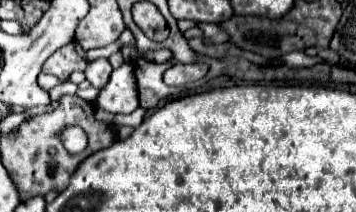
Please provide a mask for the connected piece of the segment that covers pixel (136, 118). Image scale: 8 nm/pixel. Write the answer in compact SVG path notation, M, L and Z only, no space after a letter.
M138 107L136 111L132 111L132 115L116 115L114 117L114 125L116 127L120 127L120 125L128 125L128 127L138 127L140 123L142 123L142 119L144 119L144 109L142 107Z

